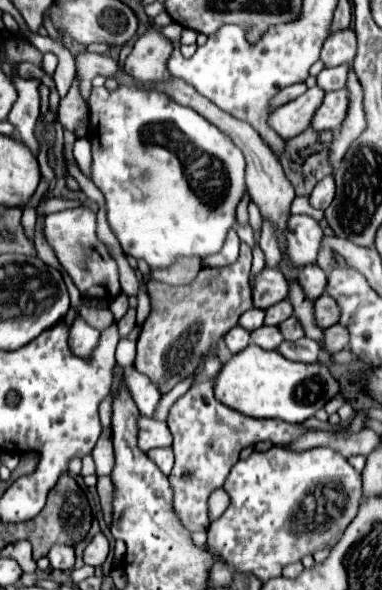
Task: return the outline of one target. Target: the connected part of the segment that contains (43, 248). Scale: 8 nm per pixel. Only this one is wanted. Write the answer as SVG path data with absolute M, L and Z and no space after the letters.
M39 214L37 216L37 221L35 225L35 249L37 252L37 256L43 260L49 266L60 269L61 265L55 256L52 248L45 242L45 237L43 236L43 220L45 218L45 214Z

